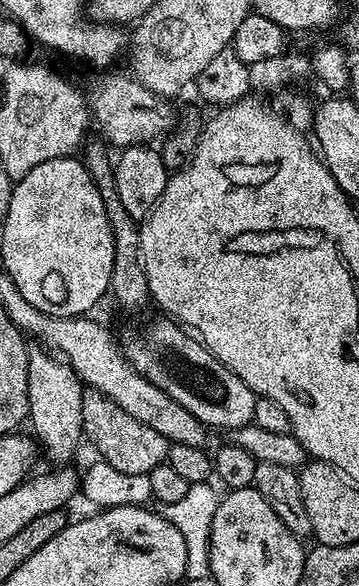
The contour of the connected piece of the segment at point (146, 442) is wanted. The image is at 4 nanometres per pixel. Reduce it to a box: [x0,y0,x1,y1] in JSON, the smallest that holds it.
[82,389,170,475]

